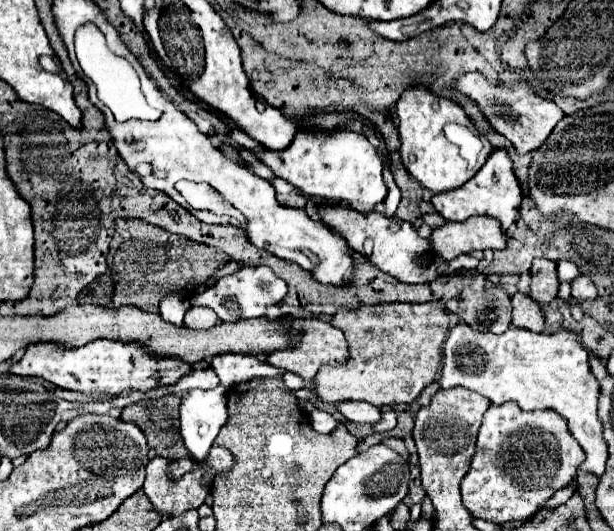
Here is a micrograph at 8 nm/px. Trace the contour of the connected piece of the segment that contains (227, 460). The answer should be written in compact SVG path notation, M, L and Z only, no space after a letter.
M217 446L211 450L211 454L207 456L207 462L203 464L215 464L215 476L219 476L219 474L225 474L235 464L235 458L227 448Z

